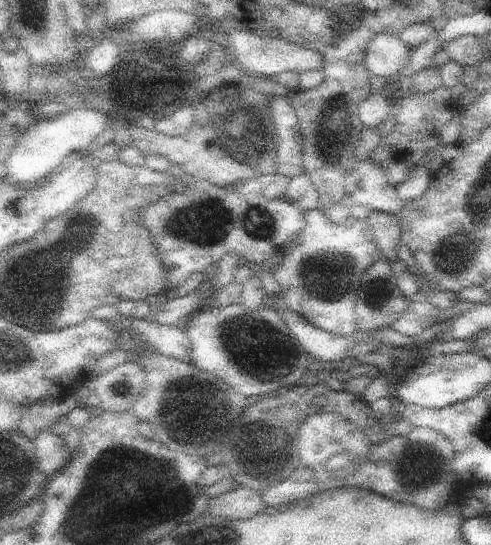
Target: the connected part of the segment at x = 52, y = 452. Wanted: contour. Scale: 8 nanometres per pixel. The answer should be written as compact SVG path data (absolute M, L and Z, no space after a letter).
M53 428L42 430L34 440L38 468L50 480L54 474L60 474L66 464L70 464L73 451L68 448L63 438L56 435Z

